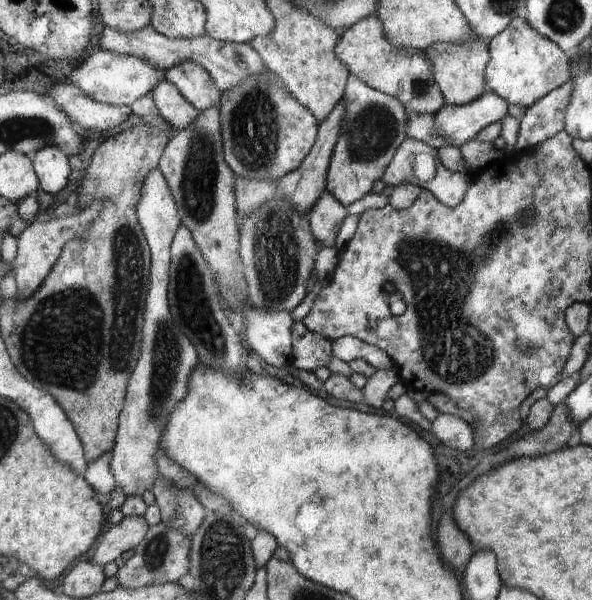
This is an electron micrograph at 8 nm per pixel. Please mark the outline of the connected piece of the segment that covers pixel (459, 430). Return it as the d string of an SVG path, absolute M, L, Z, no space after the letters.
M439 413L435 420L431 421L431 430L435 436L449 448L467 452L475 446L472 428L455 414Z

